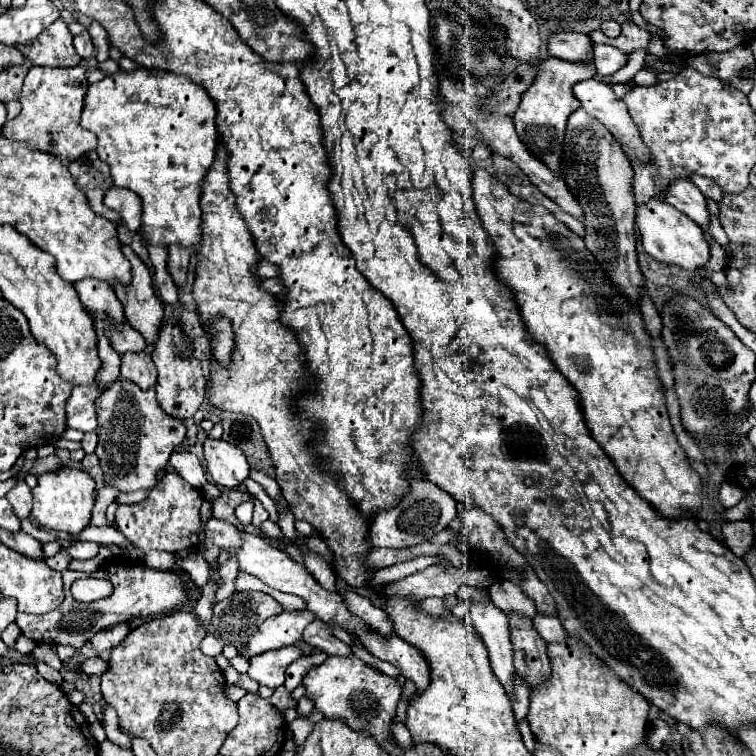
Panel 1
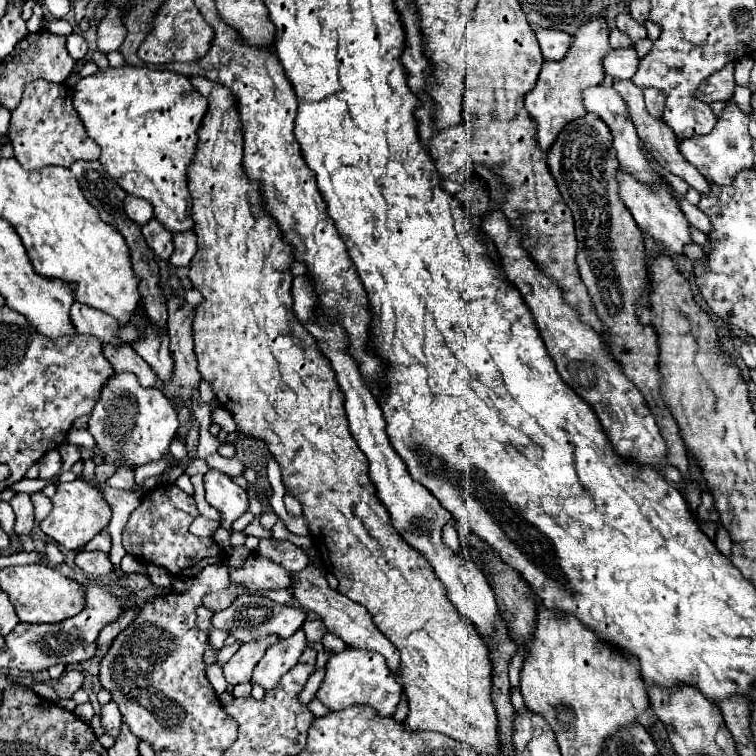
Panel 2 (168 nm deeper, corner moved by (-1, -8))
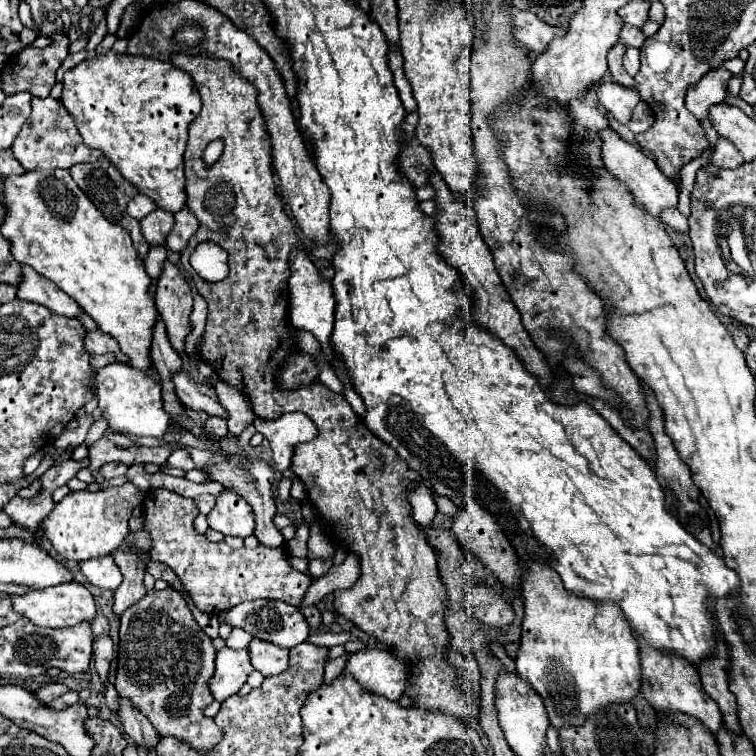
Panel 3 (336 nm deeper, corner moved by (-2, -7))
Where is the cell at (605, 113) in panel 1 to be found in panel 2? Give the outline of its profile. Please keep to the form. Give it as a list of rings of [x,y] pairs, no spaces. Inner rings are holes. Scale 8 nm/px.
[[[597,85],[597,87],[589,87],[583,91],[583,101],[585,101],[585,107],[589,113],[595,113],[597,117],[601,117],[607,127],[611,129],[613,133],[613,147],[617,151],[617,159],[621,163],[623,169],[627,169],[633,177],[637,177],[639,181],[643,183],[655,183],[659,179],[663,179],[653,167],[651,163],[645,159],[645,155],[641,153],[641,147],[639,147],[639,137],[635,133],[635,127],[631,123],[631,117],[629,117],[629,109],[623,101],[623,97],[613,89],[613,87],[605,87],[605,85]]]

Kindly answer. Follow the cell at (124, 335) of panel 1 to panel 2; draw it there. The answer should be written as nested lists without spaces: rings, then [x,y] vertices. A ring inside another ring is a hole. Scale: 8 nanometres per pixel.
[[[75,301],[71,305],[69,319],[73,321],[73,327],[77,329],[77,333],[95,335],[103,343],[113,343],[113,345],[121,343],[117,339],[117,331],[119,331],[117,321],[113,321],[113,317],[109,317],[109,315],[105,315],[93,307],[87,307],[87,305]]]

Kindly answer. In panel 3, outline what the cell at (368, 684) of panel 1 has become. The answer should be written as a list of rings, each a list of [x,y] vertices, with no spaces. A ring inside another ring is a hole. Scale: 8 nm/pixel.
[[[366,648],[348,656],[344,674],[352,676],[364,690],[384,696],[392,702],[404,694],[408,682],[408,668],[388,650]]]

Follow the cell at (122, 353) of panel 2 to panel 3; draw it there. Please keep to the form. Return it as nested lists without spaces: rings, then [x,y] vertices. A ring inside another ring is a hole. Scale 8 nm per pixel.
[[[100,330],[88,332],[86,350],[90,354],[112,354],[112,356],[116,356],[116,360],[120,360],[124,364],[130,364],[130,358],[118,348],[118,342],[110,334],[104,334]]]

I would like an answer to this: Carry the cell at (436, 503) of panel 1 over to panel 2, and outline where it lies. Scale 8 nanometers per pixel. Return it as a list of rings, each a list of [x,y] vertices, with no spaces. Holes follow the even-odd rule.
[[[299,275],[293,281],[291,287],[293,299],[295,299],[295,313],[301,325],[315,337],[321,353],[331,361],[331,367],[335,371],[335,379],[341,387],[344,397],[344,408],[346,411],[351,433],[359,445],[359,449],[367,455],[369,459],[369,477],[373,485],[377,487],[381,503],[387,507],[391,515],[391,523],[397,529],[397,533],[411,545],[415,547],[435,569],[437,577],[443,581],[447,589],[449,601],[459,609],[461,615],[465,615],[481,633],[485,643],[489,643],[489,633],[493,631],[493,621],[497,615],[497,605],[495,605],[495,593],[491,585],[487,583],[485,575],[481,569],[469,561],[467,557],[459,557],[455,551],[451,551],[443,539],[441,539],[441,529],[447,521],[451,521],[451,513],[441,507],[441,503],[425,489],[419,481],[413,481],[405,469],[405,463],[397,455],[397,451],[391,447],[389,437],[385,433],[385,419],[379,409],[379,403],[371,389],[361,381],[361,373],[357,369],[357,361],[345,353],[345,333],[341,333],[339,325],[333,325],[333,329],[321,329],[317,321],[313,321],[313,309],[317,309],[317,293],[313,293],[313,283],[305,277]]]

